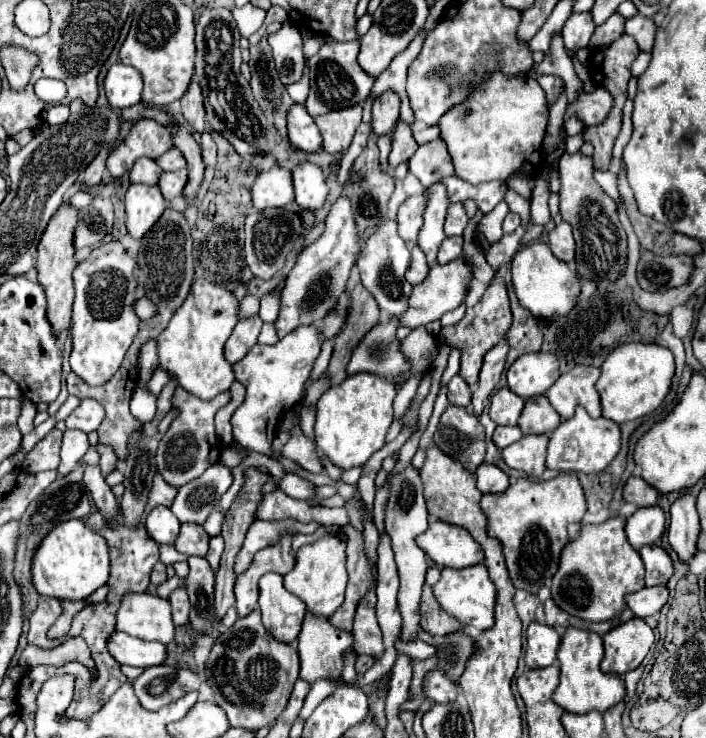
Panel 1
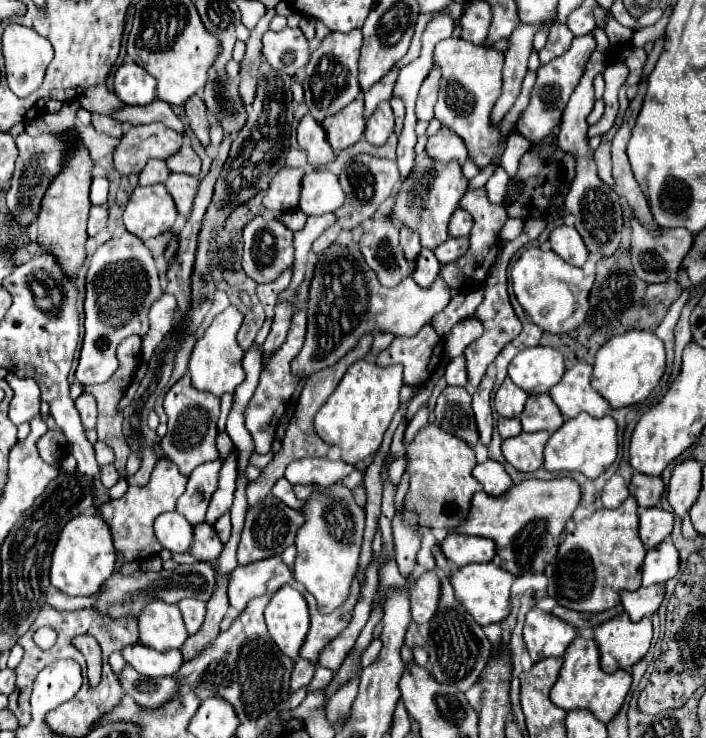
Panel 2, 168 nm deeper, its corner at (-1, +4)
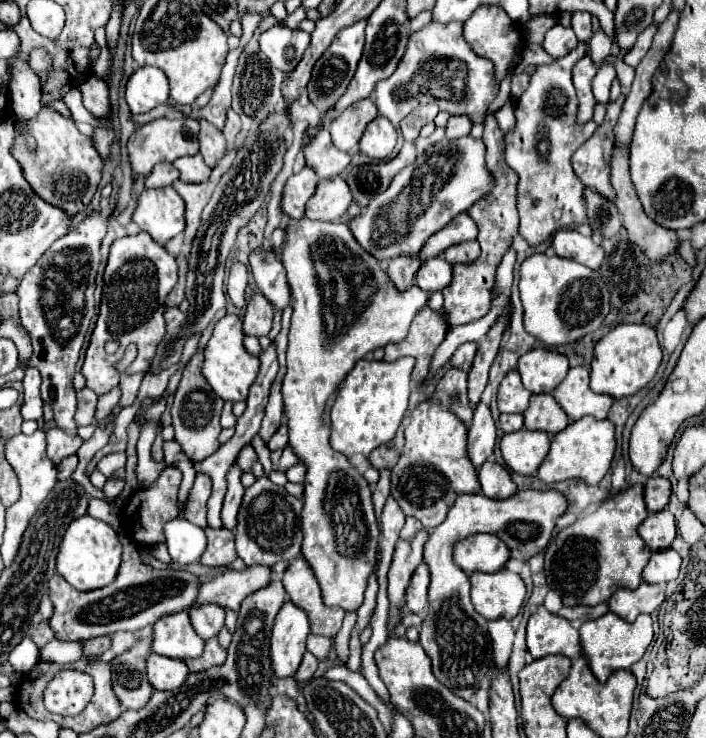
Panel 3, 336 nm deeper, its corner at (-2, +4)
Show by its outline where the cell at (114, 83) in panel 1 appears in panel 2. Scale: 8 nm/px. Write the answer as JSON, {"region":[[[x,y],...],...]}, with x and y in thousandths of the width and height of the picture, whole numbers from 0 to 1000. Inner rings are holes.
{"region":[[[177,81],[160,108],[160,119],[166,133],[183,144],[205,144],[220,133],[220,106],[200,89],[186,81]]]}

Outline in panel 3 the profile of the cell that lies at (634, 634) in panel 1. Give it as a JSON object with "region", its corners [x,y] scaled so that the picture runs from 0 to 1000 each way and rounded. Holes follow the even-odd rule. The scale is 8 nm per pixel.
{"region":[[[861,829],[844,840],[827,843],[822,848],[822,878],[824,889],[830,892],[839,913],[850,921],[858,924],[861,916],[873,908],[892,908],[895,900],[901,900],[915,878],[924,870],[924,837],[921,835],[904,835],[895,846],[873,835],[870,829]]]}

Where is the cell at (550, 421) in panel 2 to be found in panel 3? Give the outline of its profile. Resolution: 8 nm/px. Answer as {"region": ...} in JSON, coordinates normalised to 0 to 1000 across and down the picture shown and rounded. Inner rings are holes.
{"region":[[[756,534],[742,558],[742,577],[748,583],[788,588],[805,577],[805,564],[782,534]]]}

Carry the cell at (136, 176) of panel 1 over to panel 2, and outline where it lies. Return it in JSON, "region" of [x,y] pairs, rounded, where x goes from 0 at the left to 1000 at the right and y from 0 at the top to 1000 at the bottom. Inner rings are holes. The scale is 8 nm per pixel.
{"region":[[[211,217],[211,222],[197,233],[197,249],[211,252],[237,244],[237,225],[234,217]]]}

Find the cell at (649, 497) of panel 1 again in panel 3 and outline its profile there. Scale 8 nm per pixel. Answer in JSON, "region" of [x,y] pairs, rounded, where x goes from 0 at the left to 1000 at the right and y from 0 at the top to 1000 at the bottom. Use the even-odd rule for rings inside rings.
{"region":[[[918,648],[915,656],[912,656],[915,667],[912,667],[912,678],[915,678],[915,686],[918,686],[918,694],[932,694],[932,691],[941,691],[946,678],[949,678],[949,669],[952,669],[952,656],[943,650],[943,648]]]}

